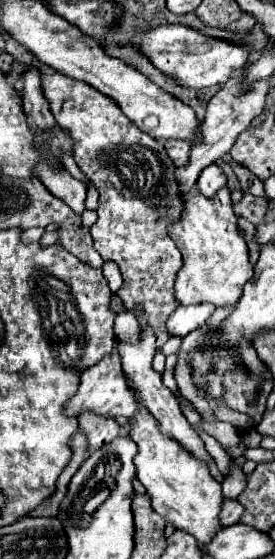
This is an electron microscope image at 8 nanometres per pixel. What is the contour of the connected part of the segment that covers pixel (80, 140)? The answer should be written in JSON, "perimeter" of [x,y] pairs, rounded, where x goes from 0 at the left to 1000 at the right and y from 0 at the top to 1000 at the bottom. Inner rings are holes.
{"perimeter":[[[200,129],[156,132],[149,150],[207,222],[244,229],[273,250],[265,283],[280,297],[360,343],[360,390],[331,404],[345,447],[375,465],[433,472],[447,512],[425,519],[425,530],[462,555],[491,558],[513,583],[556,587],[571,619],[593,619],[622,605],[607,597],[607,569],[651,547],[629,504],[665,472],[615,422],[615,404],[651,397],[665,379],[665,347],[636,318],[636,293],[585,254],[520,240],[462,215],[411,175],[375,172],[316,147]]]}

